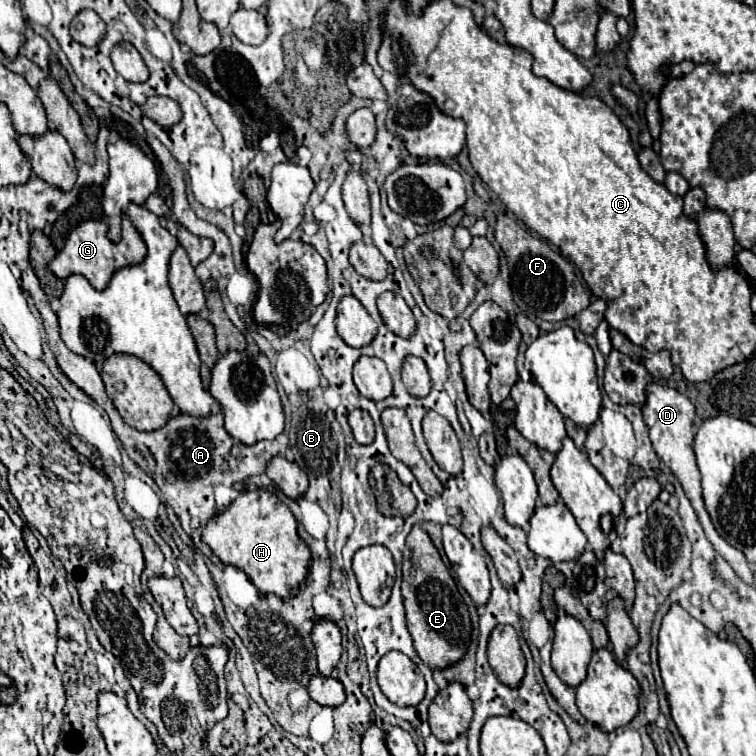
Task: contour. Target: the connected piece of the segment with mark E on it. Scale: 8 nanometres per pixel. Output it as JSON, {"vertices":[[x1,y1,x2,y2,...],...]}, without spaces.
{"vertices":[[414,524,406,538,406,546,402,550,402,572,402,598,406,608,406,622,418,656,434,668,444,668,460,660,468,648,472,632,468,608,436,546,432,544,430,536,420,528,420,524]]}

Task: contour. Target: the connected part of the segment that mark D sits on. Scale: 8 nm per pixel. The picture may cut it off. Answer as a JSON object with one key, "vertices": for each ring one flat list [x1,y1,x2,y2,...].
{"vertices":[[650,382,646,386,646,402,642,406,642,414,644,414,644,420,646,420,646,426,650,428,650,440,652,440,652,446,658,454,658,458,672,470,672,474,680,480,682,488,686,488,686,496,690,498,690,502,694,504,694,510,698,512,698,518,702,520,702,528,708,536,708,540,714,544,714,548,718,548,718,552,728,560,728,564,736,570,736,574,752,584,754,578,752,578,752,572,746,564,746,558,742,556,742,552,738,552,734,546,726,544,726,540,722,540,718,536,718,532,714,530,712,522,710,522,710,516,704,508,704,502,702,502,702,488,700,488,700,472,696,468,696,456,694,456,694,450,692,450,692,442,694,442,694,432,692,432,692,426,694,426,694,416,696,416,696,410,694,410,694,404,688,400,688,396,676,392,674,388,670,386,662,386,662,384,656,384,656,382]]}

